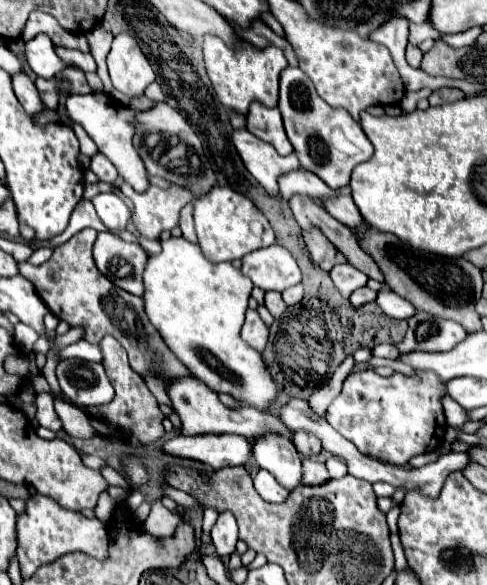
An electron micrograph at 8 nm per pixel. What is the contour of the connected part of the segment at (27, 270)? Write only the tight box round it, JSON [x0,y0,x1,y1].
[20,229,190,403]

